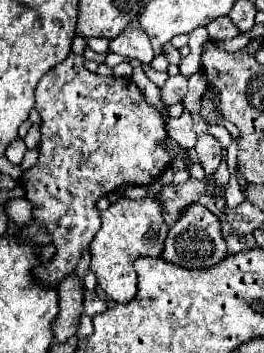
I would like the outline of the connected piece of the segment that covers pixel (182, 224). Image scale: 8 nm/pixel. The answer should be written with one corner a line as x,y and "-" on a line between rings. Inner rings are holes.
198,202
190,204
180,214
176,224
168,230
168,238
166,238
164,252
162,252
164,260
184,266
184,268
208,268
208,266
218,264
226,254
228,254
228,250
226,250
226,242
224,242
222,234
220,234
218,218

